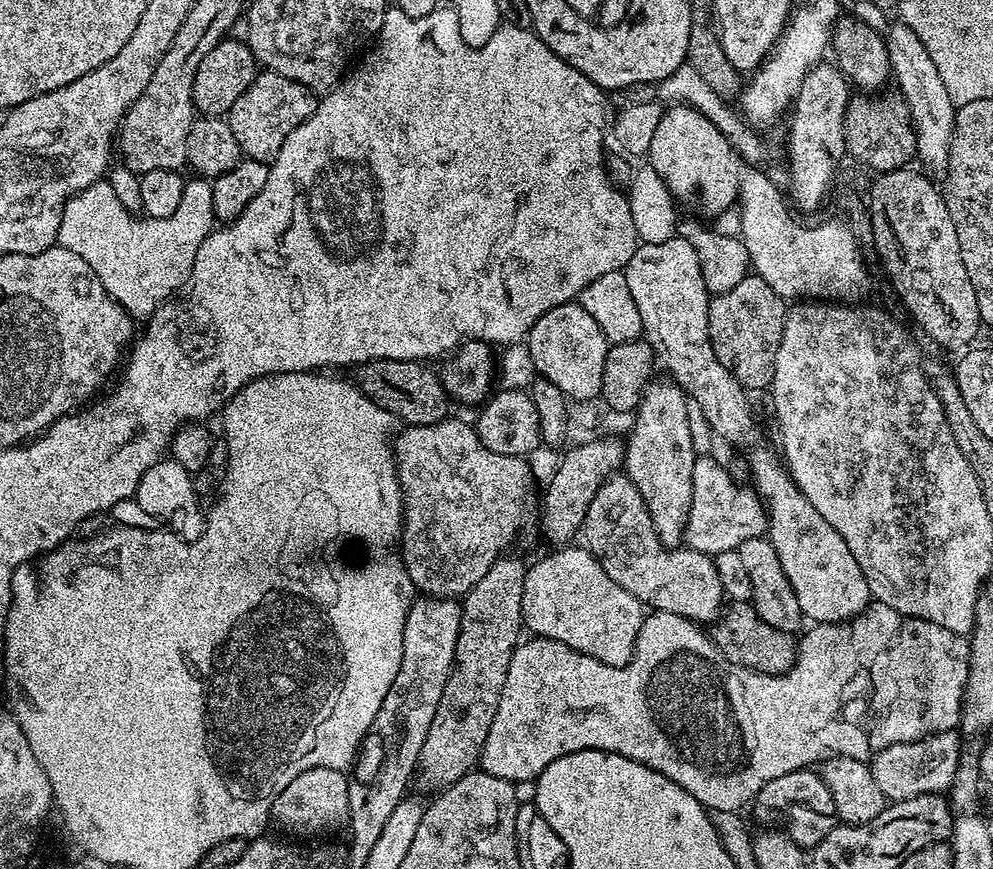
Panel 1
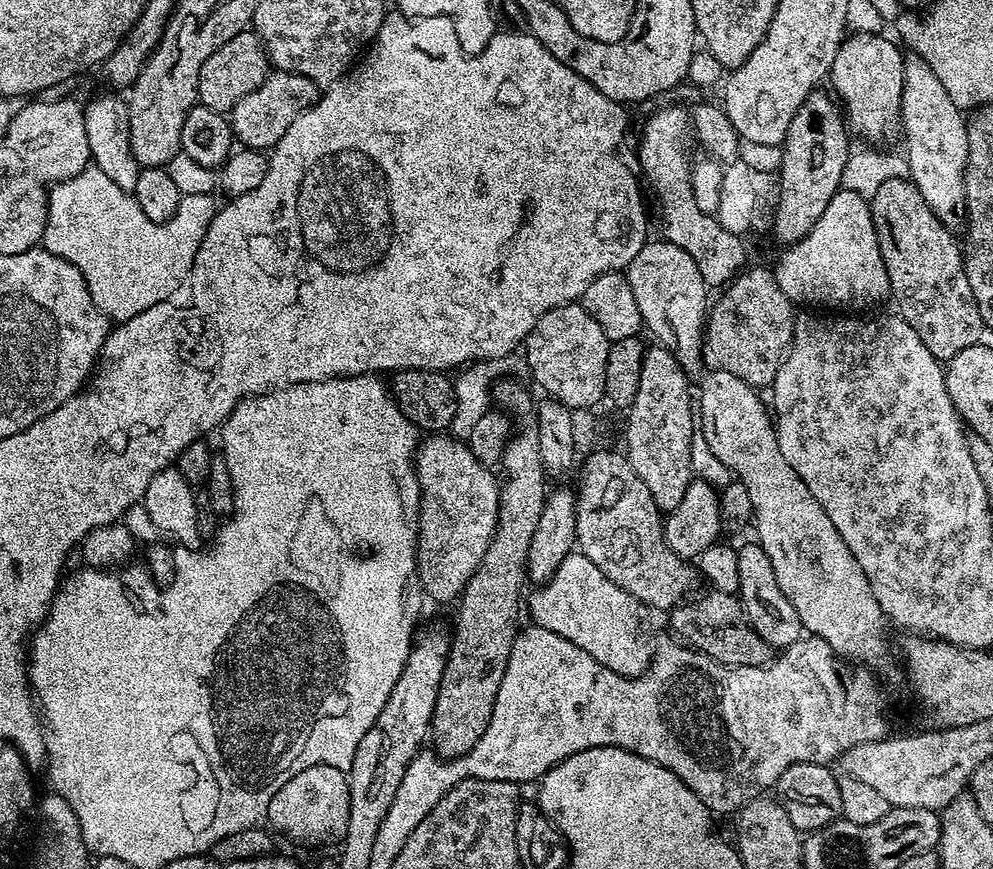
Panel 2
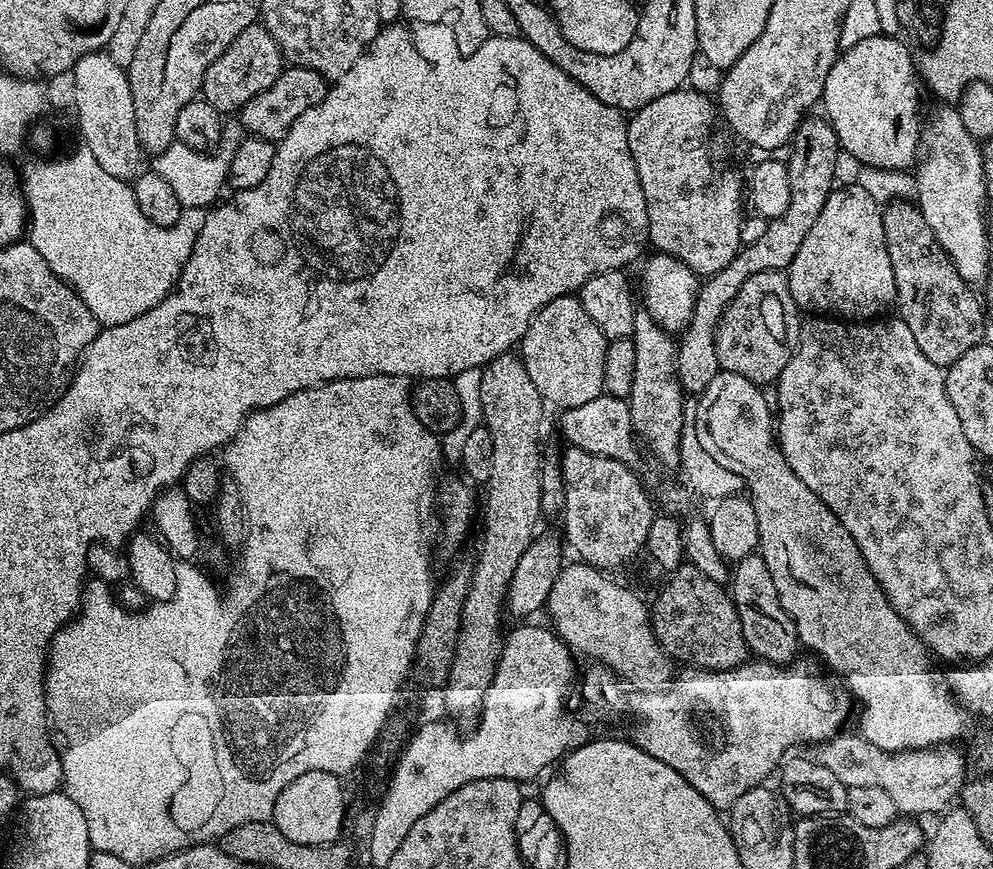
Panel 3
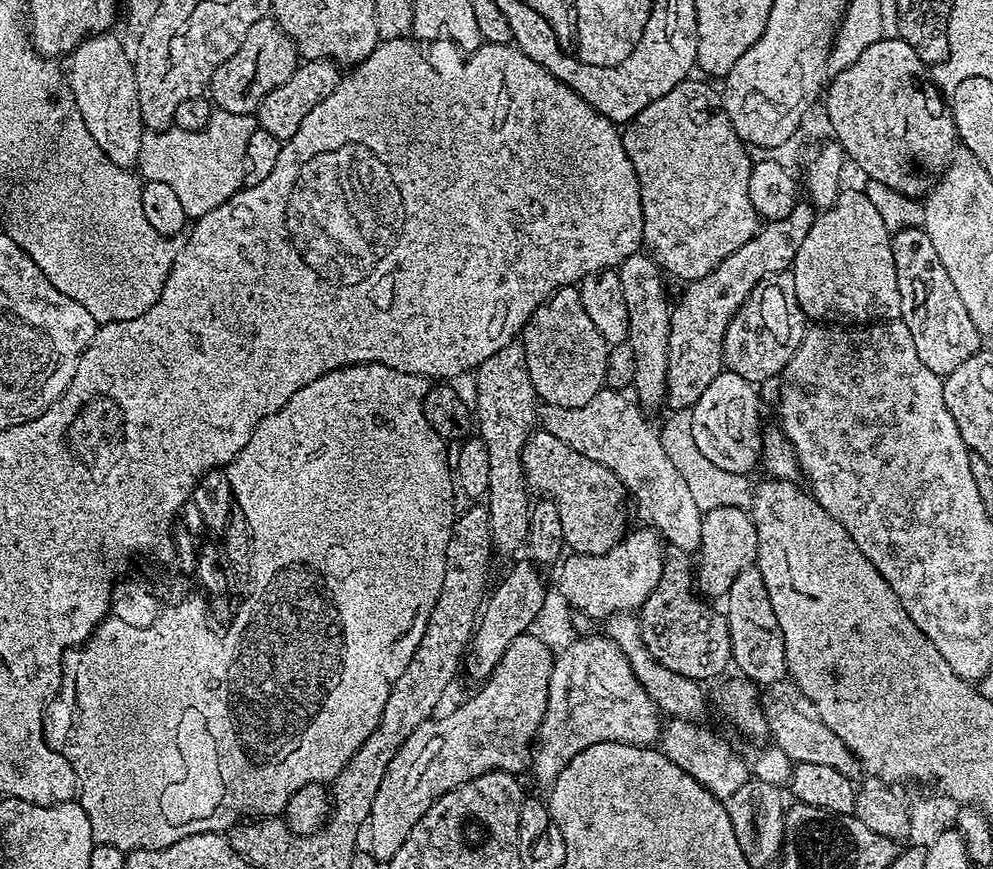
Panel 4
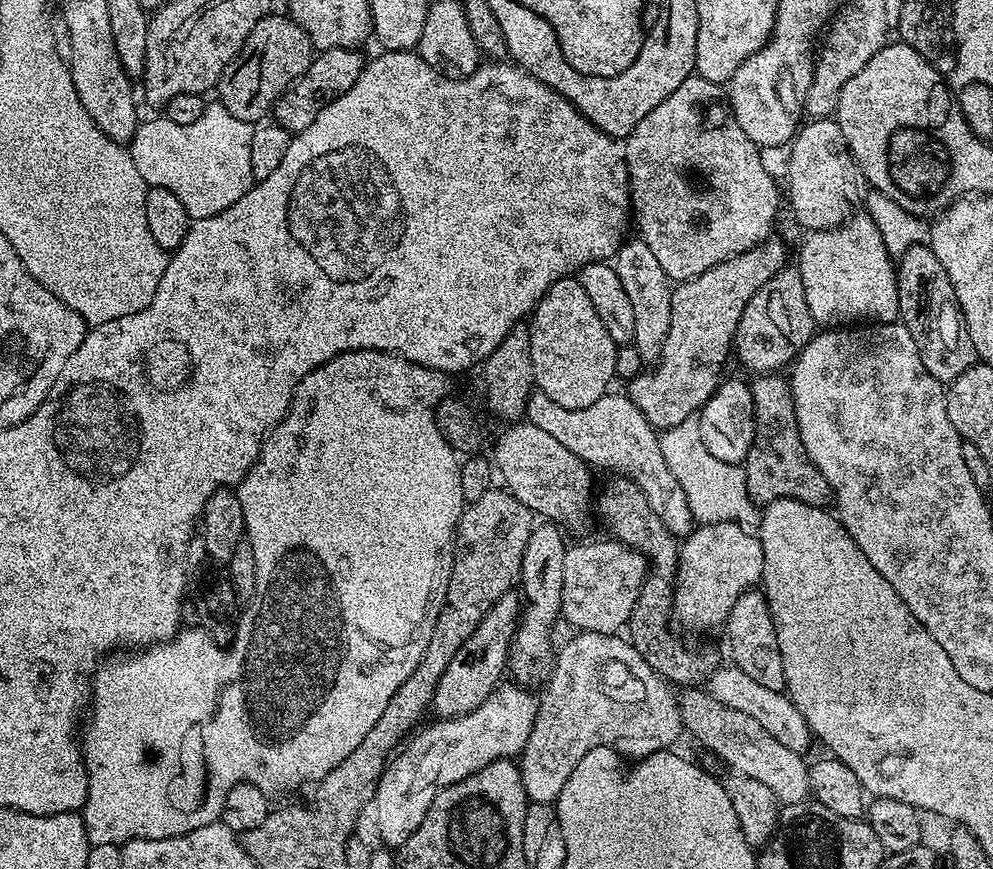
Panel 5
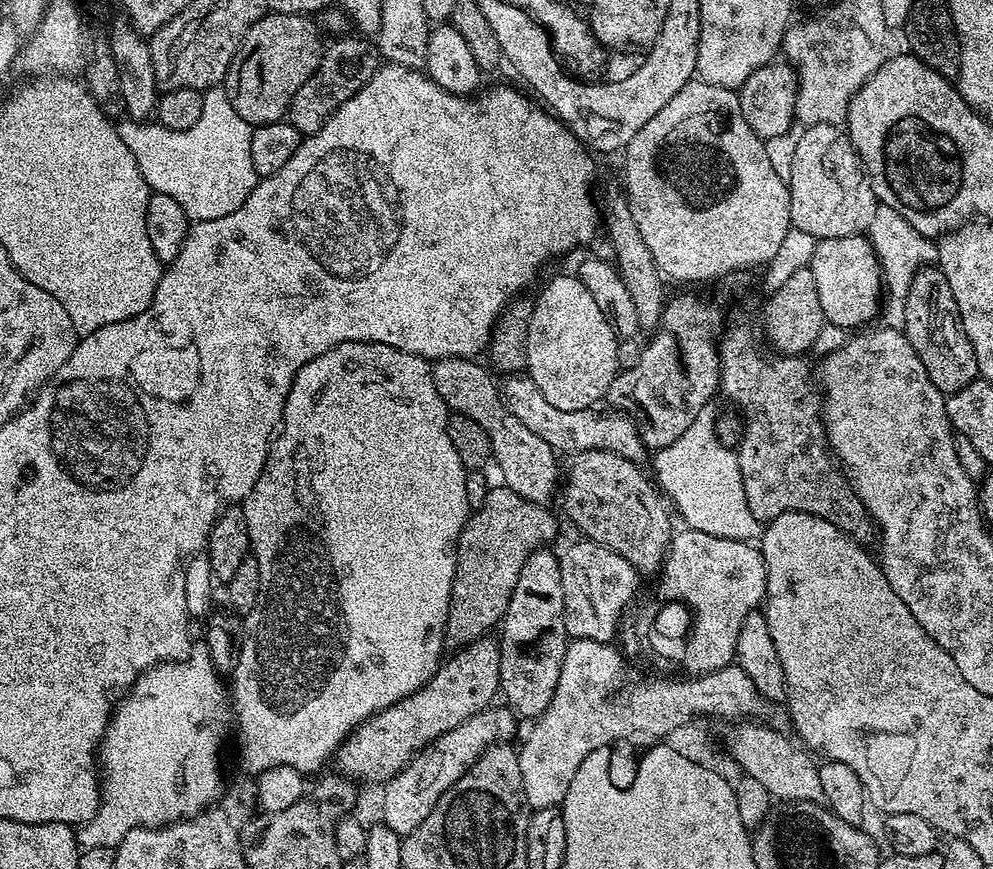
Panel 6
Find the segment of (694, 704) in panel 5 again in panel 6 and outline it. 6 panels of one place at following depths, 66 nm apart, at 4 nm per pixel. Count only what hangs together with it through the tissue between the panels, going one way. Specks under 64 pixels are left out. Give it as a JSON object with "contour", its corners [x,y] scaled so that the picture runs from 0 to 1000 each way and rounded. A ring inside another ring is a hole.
{"contour":[[[747,831],[738,838],[731,857],[734,871],[753,892],[772,908],[778,919],[794,924],[796,922],[816,922],[817,925],[832,926],[825,880],[821,871],[809,860],[799,854],[789,841],[774,834],[759,835],[757,831]]]}

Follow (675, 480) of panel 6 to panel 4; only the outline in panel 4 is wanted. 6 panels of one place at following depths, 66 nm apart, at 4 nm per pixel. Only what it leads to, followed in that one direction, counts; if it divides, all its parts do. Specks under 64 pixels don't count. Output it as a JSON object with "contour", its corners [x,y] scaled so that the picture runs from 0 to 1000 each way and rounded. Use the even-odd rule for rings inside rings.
{"contour":[[[681,472],[676,478],[669,493],[667,490],[664,494],[667,513],[671,516],[671,521],[679,532],[680,540],[687,545],[696,571],[700,574],[700,581],[704,582],[708,590],[723,587],[725,582],[743,582],[752,586],[757,579],[759,565],[758,558],[756,556],[753,558],[754,549],[747,543],[736,543],[719,536],[719,532],[715,532],[715,527],[711,527],[711,522],[703,518],[703,512],[699,509],[696,473]]]}

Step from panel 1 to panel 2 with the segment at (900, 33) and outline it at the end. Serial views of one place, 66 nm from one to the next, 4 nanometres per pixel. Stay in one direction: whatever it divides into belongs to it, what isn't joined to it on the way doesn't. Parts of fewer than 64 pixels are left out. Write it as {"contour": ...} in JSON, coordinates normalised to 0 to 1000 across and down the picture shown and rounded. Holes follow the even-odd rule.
{"contour":[[[914,62],[910,67],[906,140],[908,158],[914,165],[914,203],[924,214],[928,228],[933,228],[948,251],[956,251],[963,243],[968,243],[971,197],[975,190],[975,138],[972,130],[961,122],[957,108],[953,108],[953,99],[949,99],[945,85],[937,81],[926,62]]]}

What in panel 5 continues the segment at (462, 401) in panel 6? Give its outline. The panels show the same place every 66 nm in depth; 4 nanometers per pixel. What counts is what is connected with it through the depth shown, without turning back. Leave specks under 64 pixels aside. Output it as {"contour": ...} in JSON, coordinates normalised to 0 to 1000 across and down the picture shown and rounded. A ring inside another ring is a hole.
{"contour":[[[516,486],[511,489],[512,493],[499,506],[499,525],[497,524],[497,539],[508,554],[507,560],[522,578],[526,578],[526,582],[530,582],[538,591],[543,590],[544,580],[564,580],[564,585],[573,594],[574,597],[580,598],[584,594],[584,589],[588,589],[592,585],[592,579],[597,579],[598,562],[596,566],[596,544],[597,540],[584,526],[580,526],[570,518],[561,505],[544,495],[542,490],[538,490],[531,486]]]}

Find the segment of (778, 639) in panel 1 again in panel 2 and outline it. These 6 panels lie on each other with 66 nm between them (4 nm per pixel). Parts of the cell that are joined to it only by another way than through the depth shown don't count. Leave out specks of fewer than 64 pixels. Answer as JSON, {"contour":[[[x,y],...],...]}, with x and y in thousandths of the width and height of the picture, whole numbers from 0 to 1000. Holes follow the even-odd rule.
{"contour":[[[713,679],[710,686],[697,689],[690,689],[675,704],[677,723],[682,727],[678,728],[694,746],[701,746],[724,764],[733,764],[737,769],[769,766],[778,758],[779,748],[767,734],[763,734],[761,726],[753,719],[751,707],[741,686]]]}

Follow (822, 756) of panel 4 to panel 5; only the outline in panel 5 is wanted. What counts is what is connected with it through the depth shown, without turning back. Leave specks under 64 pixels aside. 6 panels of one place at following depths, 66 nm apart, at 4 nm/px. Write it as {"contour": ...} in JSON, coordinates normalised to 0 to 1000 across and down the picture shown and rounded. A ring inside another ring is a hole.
{"contour":[[[726,766],[713,781],[711,794],[717,803],[727,811],[738,814],[749,822],[755,823],[772,841],[779,847],[780,853],[788,854],[795,863],[804,867],[813,867],[813,861],[820,856],[820,848],[809,822],[800,812],[800,808],[790,796],[774,794],[764,785],[759,785],[755,776],[740,766]]]}

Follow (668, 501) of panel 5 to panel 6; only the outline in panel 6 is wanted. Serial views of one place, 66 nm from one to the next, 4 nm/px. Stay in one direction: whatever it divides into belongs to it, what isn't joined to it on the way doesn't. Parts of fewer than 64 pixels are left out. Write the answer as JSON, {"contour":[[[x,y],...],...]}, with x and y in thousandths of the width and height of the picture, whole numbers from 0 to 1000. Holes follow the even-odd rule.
{"contour":[[[519,429],[509,437],[511,438],[504,446],[508,465],[526,490],[532,491],[561,521],[579,522],[594,517],[610,517],[612,520],[620,520],[632,529],[641,532],[647,529],[648,522],[651,522],[640,488],[627,475],[613,474],[614,476],[605,478],[601,471],[565,472],[550,461],[531,430]]]}

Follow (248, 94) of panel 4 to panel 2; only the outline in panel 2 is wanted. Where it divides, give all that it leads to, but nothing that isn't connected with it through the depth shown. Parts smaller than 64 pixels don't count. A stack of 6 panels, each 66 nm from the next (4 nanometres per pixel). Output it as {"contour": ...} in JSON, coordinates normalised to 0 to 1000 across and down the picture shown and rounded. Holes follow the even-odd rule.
{"contour":[[[247,35],[236,39],[232,48],[220,53],[220,58],[216,58],[211,67],[207,67],[199,90],[200,119],[206,120],[217,129],[233,130],[234,123],[244,117],[248,108],[253,108],[254,105],[260,104],[260,99],[264,99],[271,82],[270,59],[257,36]]]}

